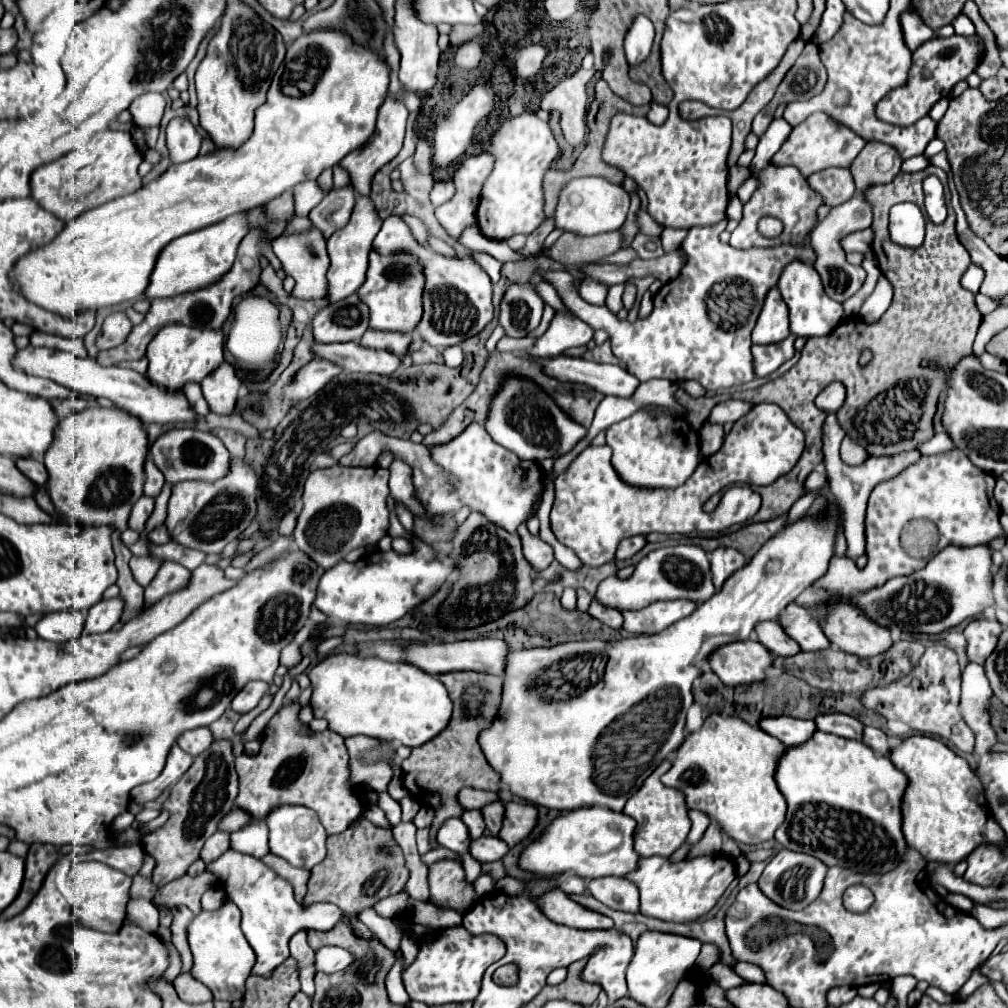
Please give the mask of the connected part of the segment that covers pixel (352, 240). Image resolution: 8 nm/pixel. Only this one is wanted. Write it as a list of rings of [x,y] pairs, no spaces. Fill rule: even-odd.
[[[360,196],[356,200],[354,212],[350,222],[338,230],[336,234],[332,234],[332,238],[328,240],[328,254],[330,254],[330,270],[328,270],[328,292],[326,292],[326,300],[328,302],[338,302],[350,294],[354,294],[362,282],[366,280],[366,268],[368,268],[368,252],[372,250],[372,242],[378,234],[382,226],[382,220],[378,218],[378,212],[374,210],[374,204],[370,198]]]

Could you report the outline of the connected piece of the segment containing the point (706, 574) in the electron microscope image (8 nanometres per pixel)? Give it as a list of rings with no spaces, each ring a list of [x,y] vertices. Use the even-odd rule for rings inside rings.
[[[668,546],[658,548],[644,556],[638,564],[634,574],[628,580],[620,580],[616,576],[608,576],[596,592],[596,598],[612,606],[616,610],[640,610],[656,600],[678,600],[688,598],[694,602],[704,602],[714,594],[712,586],[712,574],[710,574],[710,562],[702,548],[698,546]]]

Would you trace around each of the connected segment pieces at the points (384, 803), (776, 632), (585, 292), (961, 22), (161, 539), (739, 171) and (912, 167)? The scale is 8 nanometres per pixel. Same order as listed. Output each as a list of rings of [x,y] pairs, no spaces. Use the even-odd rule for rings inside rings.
[[[382,792],[382,794],[380,794],[380,804],[378,804],[378,806],[386,812],[386,818],[388,818],[388,822],[390,822],[392,826],[396,826],[396,824],[400,822],[400,814],[402,814],[400,804],[398,804],[388,792]]]
[[[758,622],[758,626],[754,626],[754,632],[758,636],[758,642],[766,646],[774,656],[794,656],[800,652],[800,646],[782,632],[778,622]]]
[[[584,278],[582,286],[580,286],[580,294],[584,296],[586,302],[604,306],[606,294],[608,294],[608,286],[602,284],[602,282],[598,282],[598,280],[594,280],[594,278]]]
[[[960,14],[960,16],[952,22],[952,26],[954,26],[954,30],[956,30],[958,36],[970,36],[970,34],[974,34],[974,24],[972,24],[964,14]]]
[[[160,524],[158,528],[154,528],[154,530],[148,534],[148,540],[150,540],[152,544],[166,544],[166,542],[170,542],[172,538],[170,538],[170,534],[168,534],[166,526],[164,526],[164,524]]]
[[[732,166],[730,168],[730,174],[728,174],[728,190],[730,194],[736,194],[738,186],[750,176],[750,170],[748,168],[740,168],[740,166]]]
[[[919,155],[905,160],[902,163],[901,171],[904,173],[914,173],[924,170],[928,165],[930,165],[928,158],[924,155]]]

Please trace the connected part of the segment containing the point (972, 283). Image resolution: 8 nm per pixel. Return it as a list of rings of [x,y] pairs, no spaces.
[[[970,266],[968,270],[966,270],[966,274],[962,276],[962,286],[966,288],[966,290],[970,290],[972,294],[978,294],[978,288],[980,288],[980,284],[982,284],[982,268],[978,268],[978,266]]]

